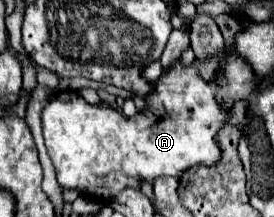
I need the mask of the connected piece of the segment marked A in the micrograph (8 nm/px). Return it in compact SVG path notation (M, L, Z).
M221 52L217 58L217 70L209 82L205 82L199 74L199 68L195 64L183 66L181 60L175 60L171 68L153 82L151 94L145 94L145 108L139 110L135 116L127 118L117 108L113 108L107 102L99 104L87 104L79 92L67 90L55 94L55 98L43 108L43 136L45 146L49 152L49 158L53 160L53 166L57 170L57 180L61 188L65 190L79 190L81 194L91 196L95 180L99 180L97 186L105 184L107 180L121 180L121 192L125 188L135 188L141 192L143 182L155 182L159 176L177 176L193 166L215 166L221 160L221 148L217 144L217 132L227 124L229 110L221 106L219 100L215 100L215 94L219 90L219 84L223 80L223 70L227 62L227 52Z

